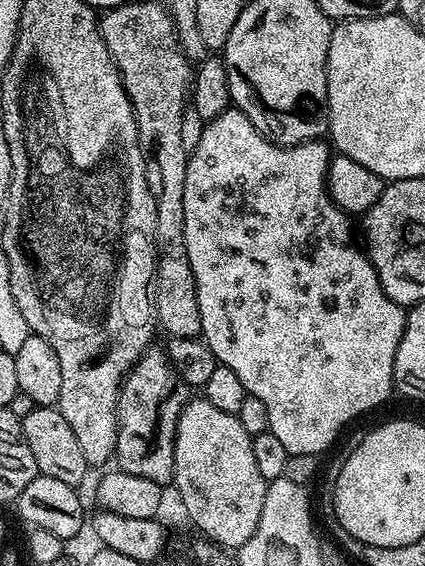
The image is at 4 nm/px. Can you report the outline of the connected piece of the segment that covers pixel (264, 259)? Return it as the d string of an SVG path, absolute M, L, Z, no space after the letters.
M230 106L218 117L207 120L198 147L188 156L186 165L186 193L182 193L182 209L186 209L186 257L190 257L190 269L194 273L194 285L198 293L198 313L202 317L200 335L204 344L214 353L217 364L232 370L242 381L249 395L258 397L266 405L268 430L278 437L278 442L289 455L319 456L340 435L340 430L351 419L380 407L394 395L394 357L398 353L398 341L406 325L406 311L395 303L382 289L374 265L359 246L352 247L352 227L349 216L328 196L328 161L330 147L327 142L299 143L293 147L280 147L268 140L268 136L256 128L252 119L237 107Z

